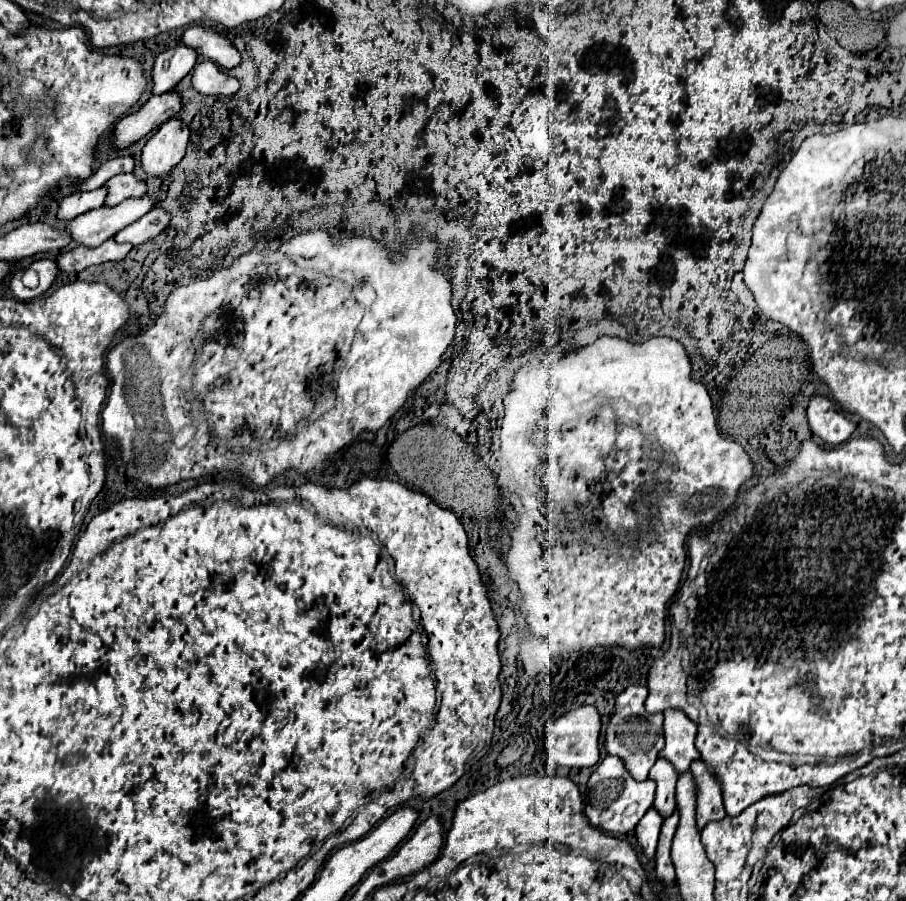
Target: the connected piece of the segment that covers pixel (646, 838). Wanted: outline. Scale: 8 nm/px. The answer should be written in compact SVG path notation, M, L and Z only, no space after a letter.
M649 808L647 814L635 826L637 842L639 842L639 846L643 848L643 854L649 860L653 860L653 856L655 856L655 846L657 846L657 838L659 838L661 824L663 824L663 820L659 820L659 814L653 808Z

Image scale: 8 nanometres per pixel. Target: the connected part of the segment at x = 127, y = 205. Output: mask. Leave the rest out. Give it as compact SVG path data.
M143 196L141 200L125 200L115 208L101 206L67 222L65 232L79 246L95 248L105 240L113 238L127 224L139 220L139 216L147 214L151 208L153 208L153 200L149 196Z

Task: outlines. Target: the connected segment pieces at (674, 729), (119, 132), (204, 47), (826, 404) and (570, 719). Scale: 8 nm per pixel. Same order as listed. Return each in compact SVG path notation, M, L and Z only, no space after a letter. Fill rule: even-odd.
M667 710L663 712L663 734L665 734L665 748L661 752L661 758L669 760L677 774L685 774L693 760L699 758L699 752L695 748L695 732L697 724L691 722L683 712L679 710Z
M177 92L151 96L135 114L129 114L117 122L111 136L111 146L117 150L129 148L131 144L145 138L149 132L159 128L163 122L173 118L179 110L181 110L181 98Z
M205 26L187 28L181 42L193 48L197 54L205 56L207 60L219 64L223 70L231 70L241 62L237 48L225 36L219 36Z
M811 396L807 418L813 434L829 446L843 444L855 430L855 424L841 410L837 410L827 396Z
M581 706L561 714L559 718L547 720L543 739L547 762L569 768L595 766L599 762L599 734L601 734L601 718L595 706Z

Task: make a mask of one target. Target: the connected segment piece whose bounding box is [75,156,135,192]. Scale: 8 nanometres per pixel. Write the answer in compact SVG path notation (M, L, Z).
M121 156L121 158L113 158L113 160L107 160L103 162L95 174L91 174L89 178L85 180L79 180L75 182L75 188L81 190L81 192L87 192L87 190L95 190L95 188L101 188L109 178L117 176L117 174L123 174L123 172L133 172L133 158L131 156Z

